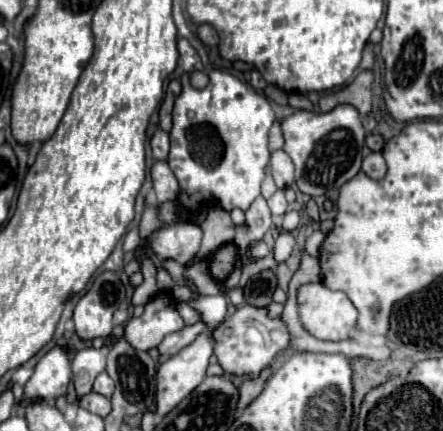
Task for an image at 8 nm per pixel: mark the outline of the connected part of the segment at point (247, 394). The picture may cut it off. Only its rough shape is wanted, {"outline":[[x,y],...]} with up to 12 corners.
{"outline":[[272,369],[256,379],[246,379],[240,387],[238,411],[260,395]]}

